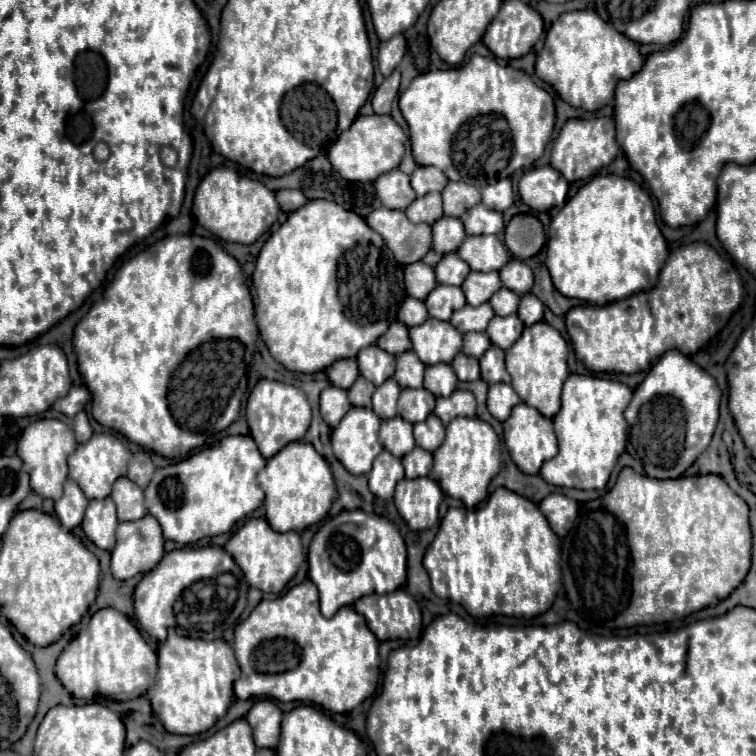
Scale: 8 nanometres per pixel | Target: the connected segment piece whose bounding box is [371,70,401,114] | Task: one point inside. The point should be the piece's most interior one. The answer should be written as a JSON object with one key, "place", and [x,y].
{"place":[384,95]}

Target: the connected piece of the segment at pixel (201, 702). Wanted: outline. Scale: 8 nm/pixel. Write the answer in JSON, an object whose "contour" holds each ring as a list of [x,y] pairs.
{"contour":[[[169,628],[167,640],[159,646],[159,670],[155,684],[149,688],[147,698],[151,700],[153,712],[159,716],[167,732],[173,734],[201,734],[209,730],[219,718],[225,716],[233,704],[233,682],[239,678],[239,664],[235,660],[232,646],[219,640],[199,640],[179,636]]]}

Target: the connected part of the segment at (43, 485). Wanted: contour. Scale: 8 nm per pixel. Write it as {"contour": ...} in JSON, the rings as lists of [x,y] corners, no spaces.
{"contour":[[[43,418],[31,422],[17,444],[17,456],[23,462],[23,470],[31,476],[31,488],[35,494],[51,500],[59,500],[63,494],[63,480],[67,478],[67,456],[75,452],[77,440],[75,432],[61,420]]]}

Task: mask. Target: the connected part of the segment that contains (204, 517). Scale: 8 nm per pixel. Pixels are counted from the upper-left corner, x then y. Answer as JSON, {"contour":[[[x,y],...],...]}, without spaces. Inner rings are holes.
{"contour":[[[227,436],[219,444],[195,452],[185,460],[179,460],[165,468],[157,468],[155,476],[145,488],[145,508],[159,520],[163,536],[167,540],[191,544],[201,538],[225,534],[235,526],[235,522],[243,520],[247,514],[261,506],[263,490],[257,486],[255,476],[263,470],[263,464],[267,464],[267,460],[259,454],[259,448],[251,436]]]}

